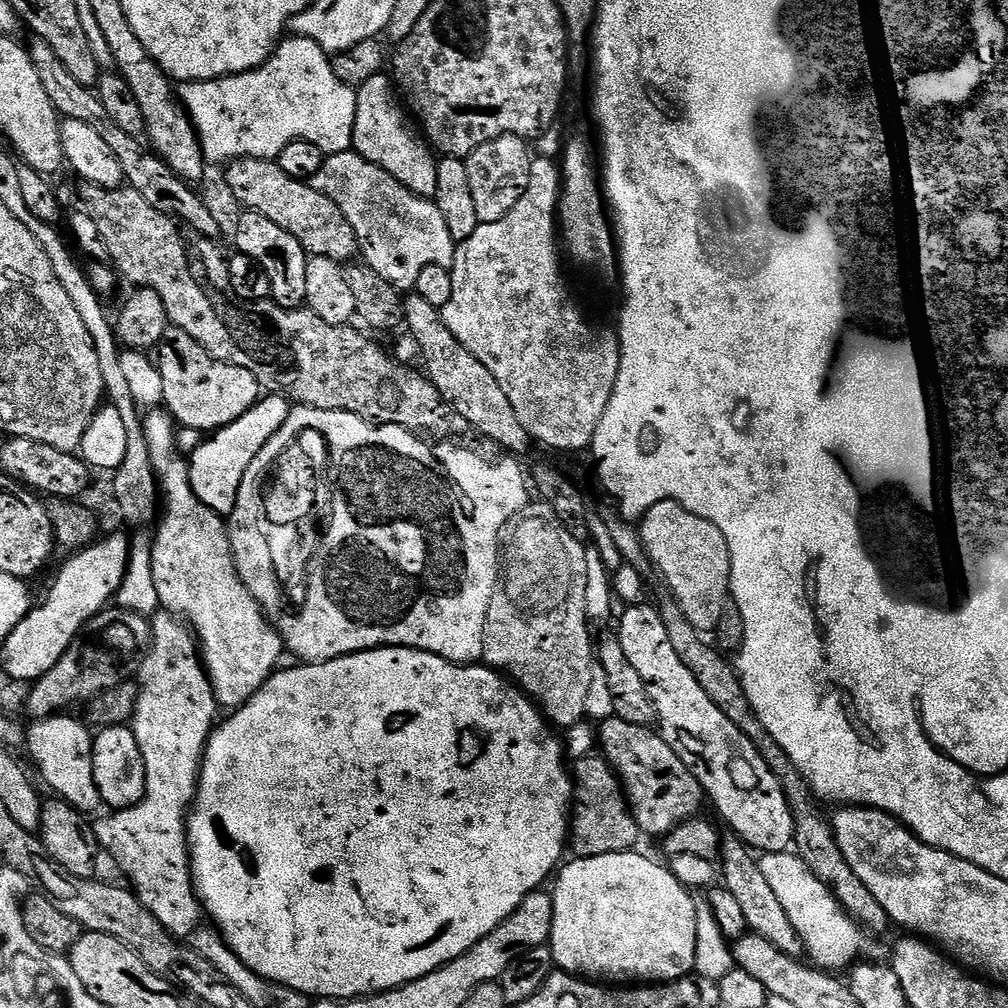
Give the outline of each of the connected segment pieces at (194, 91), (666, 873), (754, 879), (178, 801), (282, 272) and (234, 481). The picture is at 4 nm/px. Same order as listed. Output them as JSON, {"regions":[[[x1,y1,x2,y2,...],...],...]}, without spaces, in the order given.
{"regions":[[[292,34,287,38,281,39,280,43,276,45,276,49,272,52,272,57,262,66,258,66,249,72,243,72,237,76,224,76,221,80,198,80,181,83,178,88,178,99,184,105,184,111,192,117,192,125,196,127,196,134,200,138,200,148,204,152,205,161,209,165,221,164,221,166,224,166,233,160,241,160,244,156,253,156,263,160,276,160,282,154,282,150,286,150,286,146,295,140,314,142,314,146,321,148,325,154,347,152,352,148,354,114,356,113,356,88,353,85,342,82,342,78,338,78,338,74,334,74,329,53,324,52,322,46,318,46,318,42,314,42,305,36]],[[633,850,572,858,559,869,555,877,556,888,552,892,554,926,550,941,557,969,588,978,621,976,624,982,683,980,695,969,698,909,692,901,693,893,674,878,671,867,664,865,663,868,650,857,638,853]],[[728,834,721,839,718,872,722,877,723,888,730,890,730,894,734,894,734,898,740,903,742,914,746,914,748,927,753,933,766,938,788,956,800,958,805,955,804,940,795,929,786,910,782,908,782,902,778,902,778,894,774,894,766,874,762,874,757,853,739,836]],[[160,610,156,612,156,614,153,615,153,618,151,619,150,623,152,626,152,644,148,648,147,655,145,655,142,658,142,663,140,665,140,670,138,673,139,688,138,688,138,695,136,698,136,711,132,713,132,718,130,721,130,727,131,727,132,733,135,734,136,736,136,741,138,742,138,746,144,749,144,765,146,766,146,790,144,791,144,797,141,798,141,800,139,800,137,804,135,804,134,806,130,806,129,808,121,808,119,810,113,811,111,814,108,814,112,816,104,816,101,818,100,821,97,819,95,821,94,827,96,829,96,837,98,838,98,842,100,843,101,849,103,849,103,851,107,853,107,855,109,852,109,854,112,855,114,859,116,859,117,866,120,867,121,870,124,871,126,875,128,875,129,882,127,881,127,883,131,885,131,887,134,889,136,896,142,902,142,906,146,906,146,910,150,910,154,914,154,918,158,918,158,922,162,922,162,926,165,928,165,930,169,932,171,936,174,936,177,938,186,938,190,934,194,934,194,930,198,930,198,926,205,919,205,916,206,916,206,913,202,907,202,901,200,897,196,895,196,885,192,879,192,865,188,859,188,833,186,831,186,817,196,799,196,785,200,779,200,763,204,761,204,747,208,745,208,738,212,734,213,725,217,723,218,717,216,717,214,713,208,712,204,716,204,720,208,724,200,724,200,680,202,684,202,677,205,675,204,662,198,651,198,641,195,635,193,634,192,630,189,628,189,625,185,623,183,619,177,618,173,613,170,613,166,610]],[[247,210,239,213,240,221,236,224,235,251,242,256,249,256,266,270,270,277,270,299,283,308,302,308,308,303,306,298,306,266,309,255,302,242,294,238,294,234,286,234,282,226,270,222,270,218,262,218,262,214]],[[279,394,265,395,257,400,253,408,246,410,242,418,230,422,225,428,216,429,191,452,188,472,192,476,192,489,206,506,210,506,210,510,225,518,232,515,246,468,266,442,282,430,289,409,290,404,285,397]]]}

